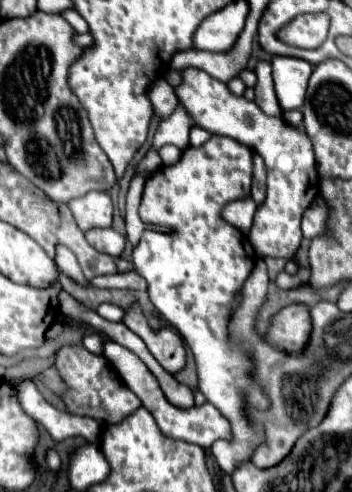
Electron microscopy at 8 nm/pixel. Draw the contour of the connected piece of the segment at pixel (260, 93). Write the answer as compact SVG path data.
M258 62L254 72L258 76L258 84L254 86L254 102L268 116L282 118L282 108L276 100L276 92L274 92L274 86L272 86L272 66L270 66L270 62Z

